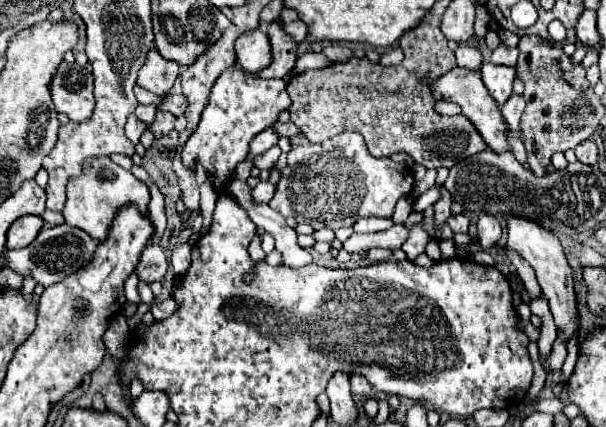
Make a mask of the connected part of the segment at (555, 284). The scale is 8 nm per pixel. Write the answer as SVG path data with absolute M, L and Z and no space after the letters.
M509 214L507 216L507 246L515 252L519 252L529 264L531 268L535 270L537 274L537 282L541 286L541 292L547 296L549 300L549 308L553 312L553 318L555 318L555 324L557 328L561 330L561 334L557 336L557 340L553 342L553 348L551 348L551 354L547 356L543 368L547 372L553 372L553 370L559 370L565 362L565 356L567 356L567 346L565 342L573 336L575 328L579 326L579 318L577 318L577 308L575 308L575 288L573 288L573 272L571 272L571 266L567 264L567 258L565 258L565 252L561 248L561 242L559 238L543 228L541 224L529 220L529 218L523 218L523 216L513 216Z

